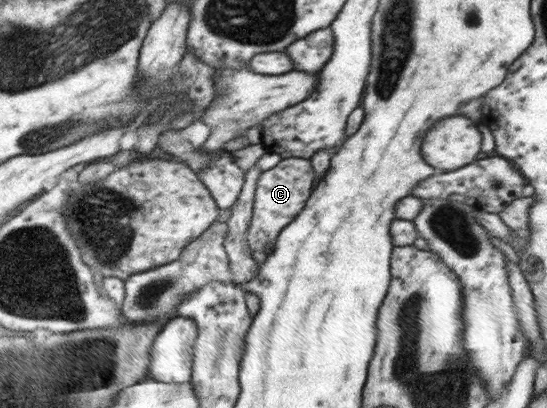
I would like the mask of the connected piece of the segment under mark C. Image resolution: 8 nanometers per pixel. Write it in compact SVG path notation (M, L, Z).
M285 158L271 168L260 174L257 188L254 194L254 205L252 208L252 220L248 227L247 242L251 251L273 250L277 236L281 230L291 223L303 210L307 199L311 196L313 182L315 182L315 171L310 159Z

